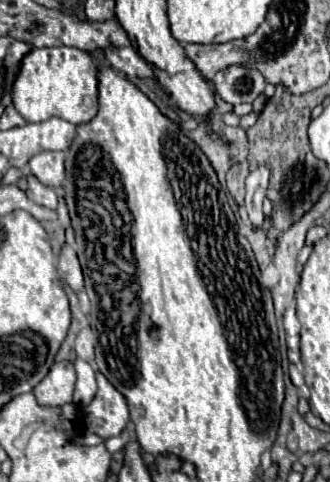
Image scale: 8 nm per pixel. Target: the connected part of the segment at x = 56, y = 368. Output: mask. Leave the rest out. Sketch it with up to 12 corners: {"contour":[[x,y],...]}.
{"contour":[[55,363],[33,389],[39,405],[71,403],[75,367]]}

